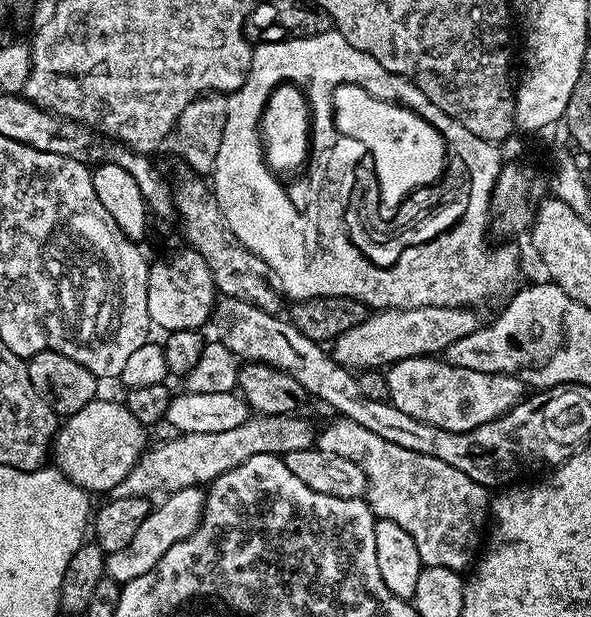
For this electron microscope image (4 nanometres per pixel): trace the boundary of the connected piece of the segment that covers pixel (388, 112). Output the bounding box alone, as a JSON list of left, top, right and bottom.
[330,84,448,211]

